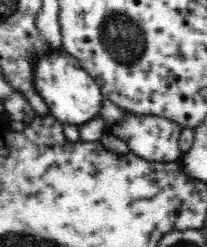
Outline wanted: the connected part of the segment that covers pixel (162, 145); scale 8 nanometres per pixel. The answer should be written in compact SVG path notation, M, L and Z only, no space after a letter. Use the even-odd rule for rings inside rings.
M102 97L98 119L104 121L110 135L118 137L120 141L126 141L130 153L138 155L140 159L146 159L152 163L172 163L182 157L182 137L180 135L184 127L180 123L174 123L172 119L162 119L156 115L134 115L122 107L116 107L108 97Z

